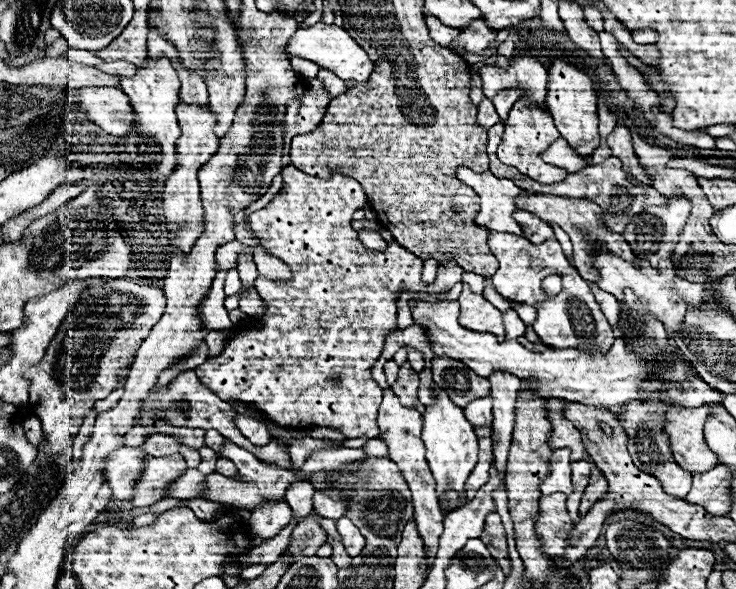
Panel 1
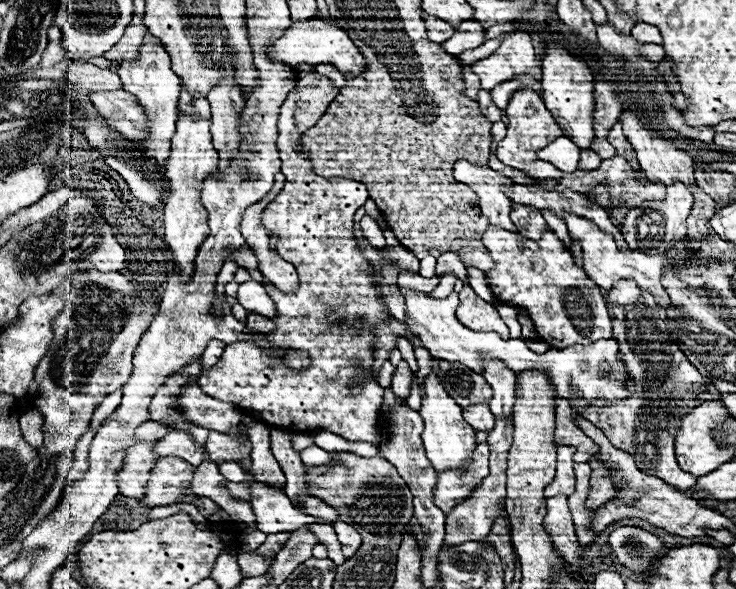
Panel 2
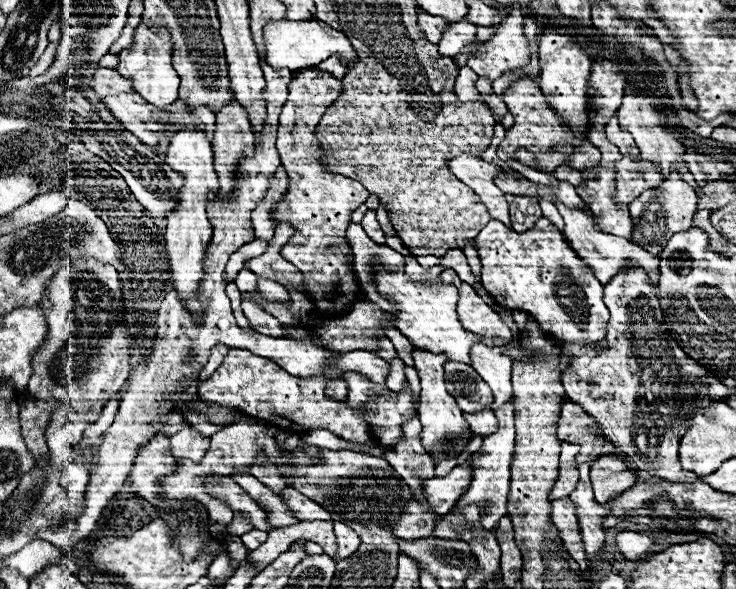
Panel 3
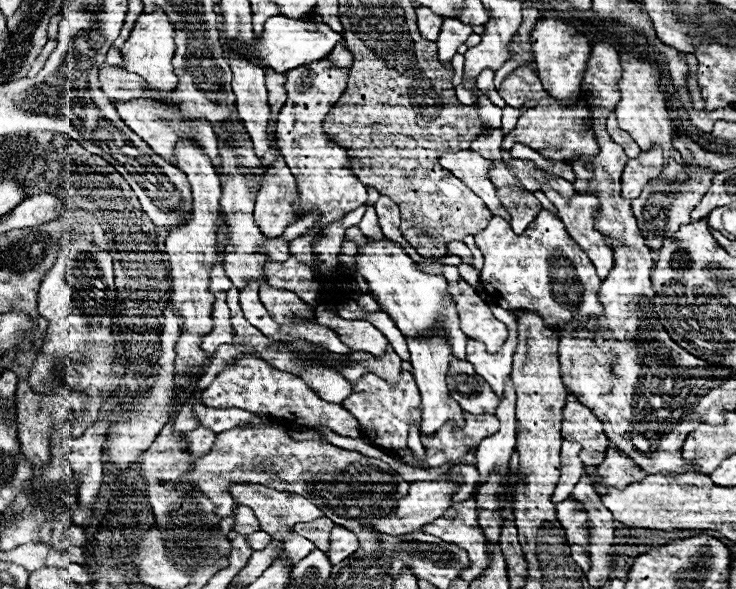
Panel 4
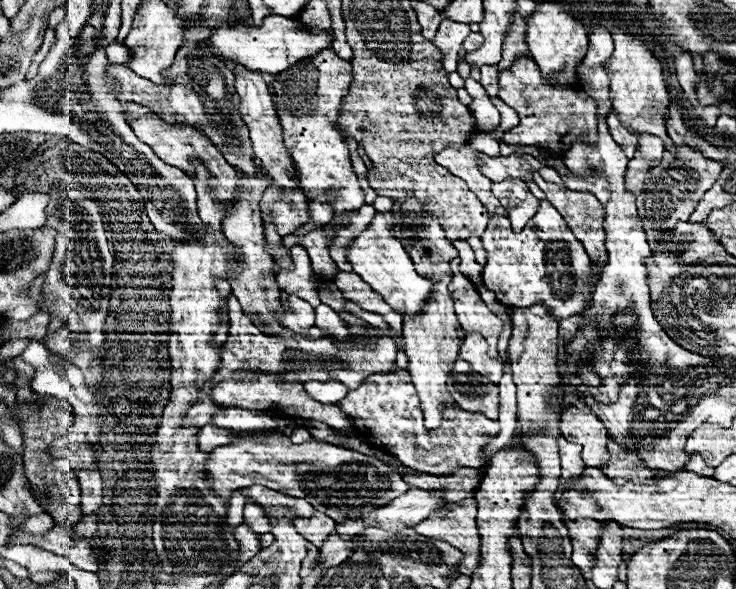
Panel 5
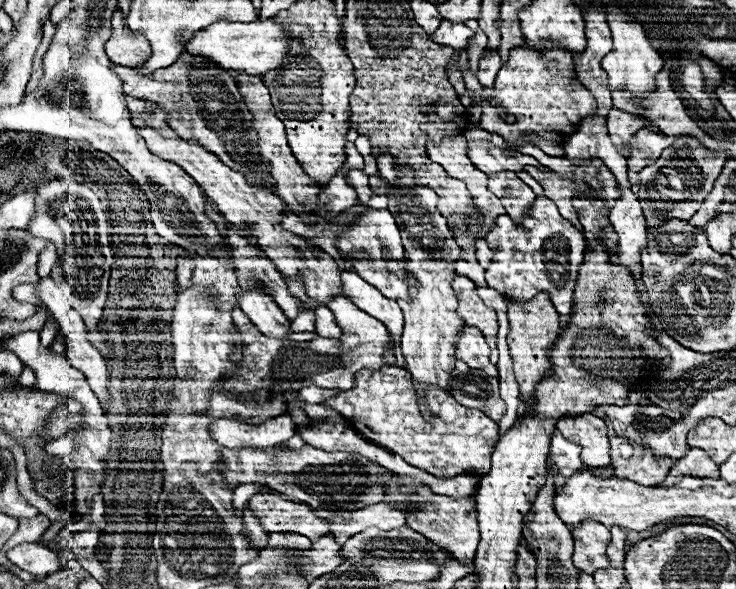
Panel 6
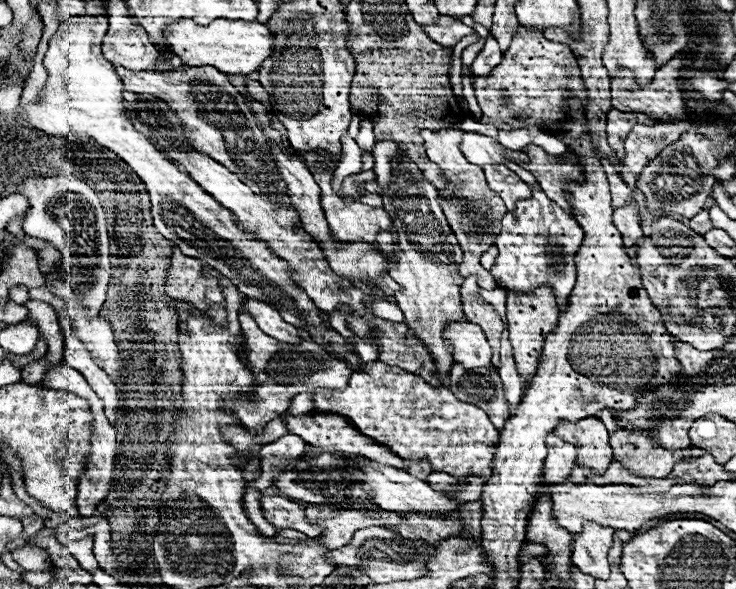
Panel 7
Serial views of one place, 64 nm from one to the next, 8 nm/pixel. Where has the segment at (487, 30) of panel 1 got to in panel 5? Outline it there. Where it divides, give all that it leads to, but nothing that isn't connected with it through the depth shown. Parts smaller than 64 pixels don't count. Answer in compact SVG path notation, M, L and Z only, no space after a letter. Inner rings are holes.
M444 18L440 28L438 28L438 34L436 38L432 40L440 52L442 52L442 66L446 72L454 72L456 70L456 58L458 58L458 50L462 48L464 40L468 38L470 34L470 26L468 24L460 24L460 22L454 22L454 20L448 20Z

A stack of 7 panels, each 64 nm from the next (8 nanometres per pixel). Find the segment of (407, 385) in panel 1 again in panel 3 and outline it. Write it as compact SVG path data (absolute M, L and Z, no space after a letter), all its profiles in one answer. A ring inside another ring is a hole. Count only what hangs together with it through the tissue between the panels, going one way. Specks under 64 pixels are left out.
M398 358L390 362L390 374L386 378L388 390L392 390L392 392L402 392L404 390L404 386L406 386L404 368L406 368L406 364L402 360L398 360Z

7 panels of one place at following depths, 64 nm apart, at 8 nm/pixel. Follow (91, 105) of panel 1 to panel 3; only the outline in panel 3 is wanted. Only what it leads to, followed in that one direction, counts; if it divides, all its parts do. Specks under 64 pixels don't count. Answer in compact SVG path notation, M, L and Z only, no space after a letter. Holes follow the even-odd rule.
M118 94L118 96L104 96L102 104L110 110L110 114L124 126L124 130L132 132L142 144L154 146L160 140L160 112L142 100L138 94Z

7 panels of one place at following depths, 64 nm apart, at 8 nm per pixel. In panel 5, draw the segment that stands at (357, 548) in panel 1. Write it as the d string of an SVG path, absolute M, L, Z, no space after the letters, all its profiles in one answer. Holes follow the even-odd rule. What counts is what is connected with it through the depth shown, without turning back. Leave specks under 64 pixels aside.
M333 532L323 542L322 548L319 549L320 567L325 570L342 564L352 552L356 550L356 546L352 544L352 538L342 540L340 534Z

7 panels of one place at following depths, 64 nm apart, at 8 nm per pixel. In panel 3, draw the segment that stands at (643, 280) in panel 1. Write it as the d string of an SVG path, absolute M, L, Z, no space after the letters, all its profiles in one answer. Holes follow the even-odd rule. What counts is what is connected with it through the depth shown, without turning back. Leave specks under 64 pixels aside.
M556 202L556 208L560 210L560 214L564 216L564 222L566 222L566 228L564 228L566 240L572 244L572 248L578 252L578 256L588 264L588 268L594 272L594 276L598 278L600 284L608 284L608 282L610 282L618 272L622 272L628 264L642 268L642 270L648 274L648 282L650 282L652 286L658 284L658 280L656 280L660 260L658 256L648 254L646 250L642 250L640 246L628 242L626 238L618 238L618 236L614 236L614 234L596 230L596 228L594 228L594 218L592 218L588 212L584 212L584 210L570 210L570 208L566 208L566 206L560 204L560 202Z

